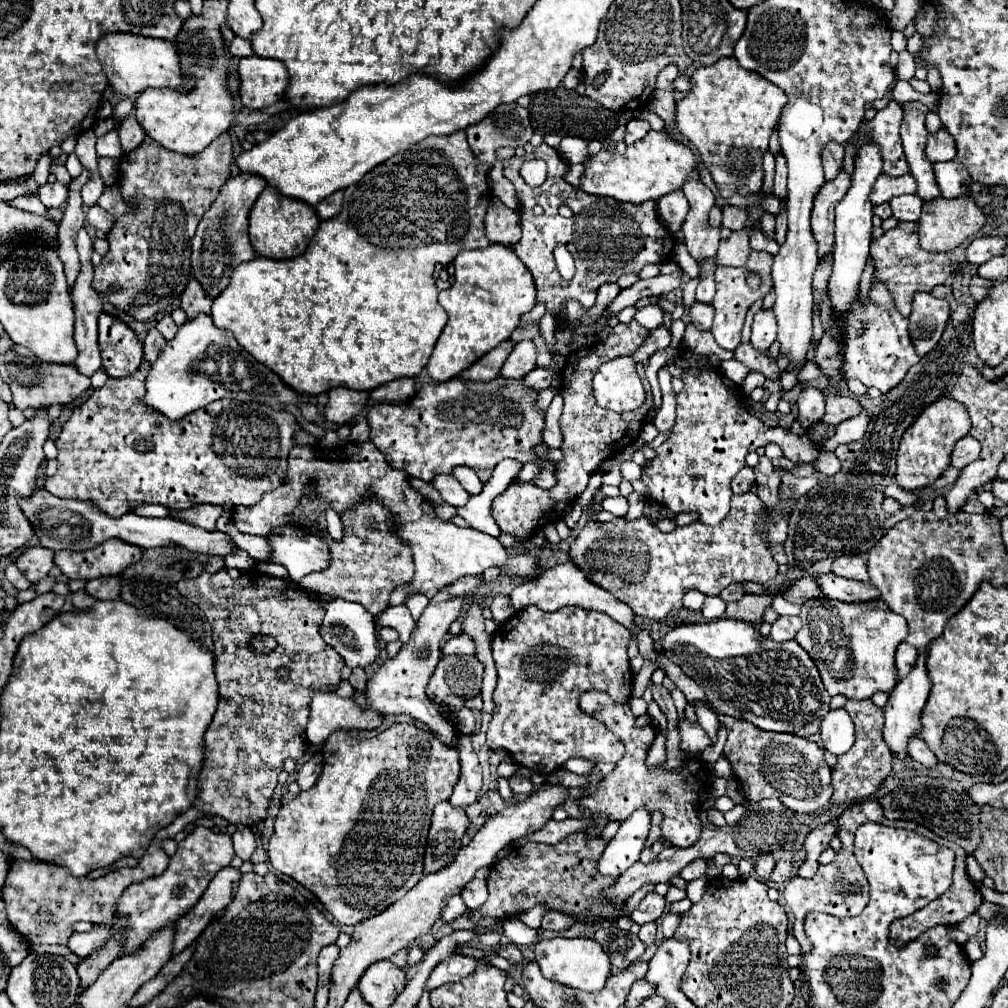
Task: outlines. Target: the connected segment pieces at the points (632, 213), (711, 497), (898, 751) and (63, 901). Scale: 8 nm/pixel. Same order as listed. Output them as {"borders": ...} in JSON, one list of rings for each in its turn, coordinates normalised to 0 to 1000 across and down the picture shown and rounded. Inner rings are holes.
{"borders":[[[[536,143],[528,153],[522,153],[520,157],[508,155],[506,159],[500,159],[500,175],[512,187],[512,194],[516,198],[516,214],[518,214],[518,238],[508,248],[530,274],[534,286],[534,300],[540,300],[542,308],[546,308],[552,315],[556,304],[562,298],[573,298],[579,306],[587,306],[591,300],[593,286],[597,282],[609,280],[617,272],[633,272],[641,262],[655,262],[663,258],[671,242],[669,232],[661,228],[659,222],[655,222],[653,204],[649,198],[639,202],[625,202],[625,200],[613,200],[609,196],[585,194],[560,181],[562,169],[563,161],[550,147],[542,143]],[[528,157],[536,157],[544,163],[544,177],[536,187],[526,187],[516,177],[514,171],[516,163]],[[532,202],[540,206],[538,214],[532,214],[528,210]],[[558,202],[569,208],[567,216],[558,216],[554,212],[554,206]],[[552,242],[562,242],[562,246],[567,248],[573,268],[573,272],[569,272],[569,278],[558,278],[558,274],[552,268],[548,252]]],[[[681,365],[679,387],[673,391],[667,433],[653,442],[651,454],[639,462],[637,478],[647,496],[667,508],[692,508],[694,518],[710,522],[724,506],[724,478],[740,462],[740,450],[760,440],[776,444],[788,460],[806,460],[813,446],[802,433],[792,433],[774,423],[764,425],[748,415],[734,397],[734,385],[710,365]]],[[[913,647],[913,653],[911,653],[911,661],[907,661],[907,665],[897,671],[891,681],[885,685],[885,688],[881,690],[881,696],[877,700],[877,736],[881,738],[883,746],[889,748],[889,752],[893,754],[901,754],[901,736],[903,732],[911,730],[915,720],[913,720],[913,708],[915,708],[915,702],[921,694],[921,687],[925,683],[925,677],[921,673],[921,667],[919,667],[919,647]]],[[[155,829],[145,847],[135,861],[119,861],[99,871],[75,871],[65,859],[42,853],[12,853],[8,871],[2,883],[2,893],[6,895],[6,905],[10,917],[30,935],[30,937],[65,937],[71,927],[73,915],[109,915],[113,911],[113,897],[133,875],[157,869],[165,863],[169,849],[161,841],[161,831]]]]}

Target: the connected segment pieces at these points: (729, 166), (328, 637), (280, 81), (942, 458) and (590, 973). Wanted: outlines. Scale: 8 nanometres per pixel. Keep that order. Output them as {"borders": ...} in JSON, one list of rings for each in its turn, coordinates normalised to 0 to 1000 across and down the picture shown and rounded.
{"borders":[[[[714,58],[708,65],[688,69],[687,91],[671,103],[671,125],[694,151],[698,167],[706,173],[714,194],[744,194],[756,187],[756,155],[764,133],[780,105],[780,93],[754,73],[738,69],[728,58]]],[[[317,589],[315,595],[323,601],[323,611],[317,621],[319,635],[339,651],[345,663],[351,665],[351,663],[369,661],[377,651],[377,637],[373,635],[371,611],[359,599],[353,599],[353,597],[345,597],[339,593],[327,593],[323,589]]],[[[246,56],[236,63],[236,79],[240,103],[250,109],[260,109],[278,99],[286,85],[286,71],[276,60]]],[[[942,393],[931,395],[927,403],[921,403],[911,413],[911,419],[899,427],[899,431],[893,437],[893,446],[889,452],[891,468],[889,468],[889,480],[895,486],[909,488],[923,480],[927,480],[937,466],[942,462],[942,450],[952,435],[956,435],[962,427],[962,415],[958,411],[958,405],[952,399],[946,399]]],[[[550,931],[550,933],[536,933],[530,937],[532,954],[536,956],[538,966],[544,972],[556,974],[565,980],[591,984],[597,982],[601,970],[605,968],[605,952],[603,946],[591,933],[585,931]]]]}

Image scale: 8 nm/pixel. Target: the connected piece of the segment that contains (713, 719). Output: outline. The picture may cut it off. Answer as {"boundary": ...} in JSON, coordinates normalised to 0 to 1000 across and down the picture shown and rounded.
{"boundary":[[[690,700],[690,708],[692,708],[692,718],[700,724],[700,728],[704,728],[706,738],[710,738],[712,722],[714,722],[712,710],[704,702],[700,702],[700,700]]]}

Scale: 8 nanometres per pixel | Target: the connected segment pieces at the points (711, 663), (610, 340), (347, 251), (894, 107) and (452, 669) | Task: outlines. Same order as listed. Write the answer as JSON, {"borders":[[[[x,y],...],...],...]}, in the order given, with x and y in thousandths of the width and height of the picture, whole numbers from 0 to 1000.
{"borders":[[[[722,613],[696,619],[675,619],[659,631],[657,649],[669,659],[673,659],[681,671],[685,671],[700,685],[700,692],[704,692],[704,698],[712,706],[736,712],[764,726],[782,726],[796,732],[810,728],[813,724],[815,712],[823,704],[823,690],[815,681],[813,669],[806,653],[790,635],[772,639],[764,633],[754,633],[748,625],[750,623],[740,621],[740,617],[724,617]]],[[[627,317],[623,321],[609,323],[601,337],[593,337],[562,353],[562,365],[558,369],[560,409],[556,415],[556,425],[560,433],[560,456],[552,460],[554,480],[548,486],[538,486],[528,478],[506,480],[506,484],[500,490],[496,490],[488,502],[488,512],[498,528],[510,530],[516,536],[524,536],[534,524],[558,516],[560,506],[581,486],[583,474],[593,466],[593,462],[605,452],[615,450],[625,440],[627,431],[621,413],[605,409],[591,401],[587,391],[587,373],[595,361],[619,351],[629,351],[641,333],[643,327],[637,325],[631,317]]],[[[454,129],[454,133],[446,133],[446,135],[425,135],[419,141],[411,143],[401,153],[389,155],[387,159],[369,167],[357,181],[353,181],[341,188],[341,202],[339,202],[337,212],[323,220],[317,220],[313,234],[310,236],[308,244],[304,246],[304,250],[300,254],[288,256],[288,258],[268,258],[268,256],[254,254],[252,258],[236,264],[236,268],[232,268],[232,272],[228,276],[228,284],[224,284],[224,288],[210,302],[212,323],[228,327],[232,331],[232,335],[236,337],[236,341],[252,357],[266,363],[272,371],[276,371],[280,375],[280,379],[286,385],[290,385],[292,389],[302,391],[302,393],[315,393],[333,383],[367,389],[389,377],[415,373],[419,369],[419,365],[425,361],[431,341],[444,319],[442,308],[435,302],[435,286],[431,282],[433,280],[431,278],[433,262],[444,264],[456,248],[482,246],[486,242],[482,236],[482,230],[480,230],[480,214],[482,214],[484,200],[486,200],[486,187],[484,187],[486,169],[488,169],[486,163],[472,161],[470,153],[462,141],[460,129]]],[[[883,99],[875,109],[871,109],[869,115],[857,123],[847,156],[856,142],[867,140],[873,145],[873,153],[877,161],[875,173],[881,173],[881,175],[901,173],[901,161],[897,155],[895,139],[891,131],[895,115],[897,115],[897,107],[887,99]]],[[[438,651],[427,677],[423,690],[435,706],[450,716],[462,694],[476,688],[480,661],[472,651]]]]}

